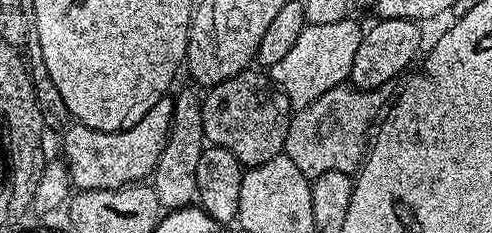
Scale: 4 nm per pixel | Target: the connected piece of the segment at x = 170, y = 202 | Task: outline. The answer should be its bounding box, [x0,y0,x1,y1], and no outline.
[152,92,204,212]

